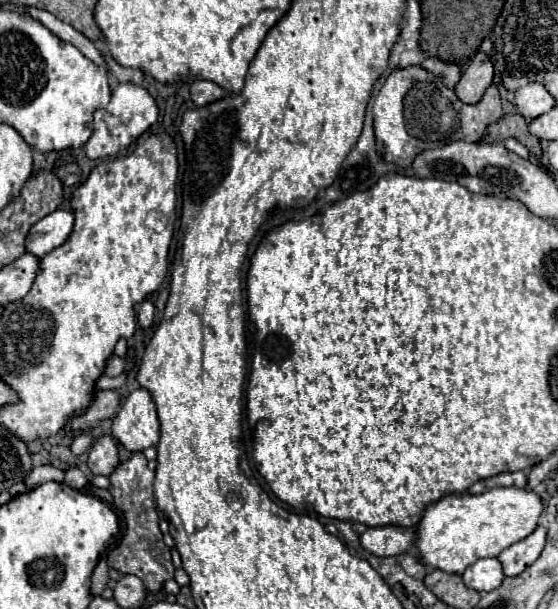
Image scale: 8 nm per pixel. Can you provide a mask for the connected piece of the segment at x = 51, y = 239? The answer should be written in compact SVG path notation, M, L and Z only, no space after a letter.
M58 209L48 213L44 219L40 219L30 227L26 239L26 251L36 257L44 257L46 253L50 253L68 239L68 235L72 233L72 223L74 217L70 211Z

